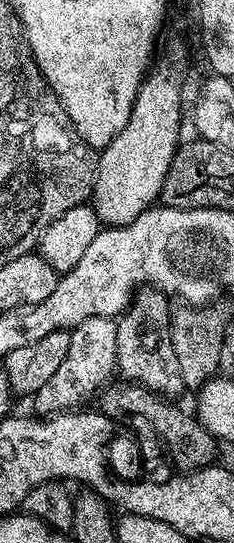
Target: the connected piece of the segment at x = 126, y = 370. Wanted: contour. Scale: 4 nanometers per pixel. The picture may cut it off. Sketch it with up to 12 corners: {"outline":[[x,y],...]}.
{"outline":[[153,285],[117,321],[119,375],[168,398],[185,389],[169,343],[146,348],[145,320],[167,325],[172,306]]}

